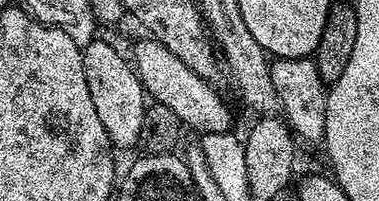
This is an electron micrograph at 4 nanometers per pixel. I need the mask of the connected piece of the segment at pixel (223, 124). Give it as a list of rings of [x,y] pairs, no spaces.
[[[142,36],[142,41],[133,45],[133,57],[131,53],[131,64],[137,70],[137,78],[145,88],[146,94],[156,104],[163,107],[171,107],[175,115],[180,119],[182,126],[194,129],[197,135],[220,135],[230,132],[234,127],[233,113],[229,105],[217,94],[217,89],[206,78],[195,75],[183,59],[178,59],[167,51],[163,43],[153,40],[152,37]]]

